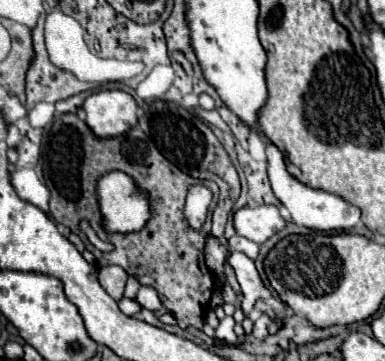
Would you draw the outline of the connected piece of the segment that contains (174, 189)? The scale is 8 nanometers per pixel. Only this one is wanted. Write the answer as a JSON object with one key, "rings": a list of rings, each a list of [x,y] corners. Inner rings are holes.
{"rings":[[[66,113],[60,115],[58,119],[54,119],[52,129],[50,129],[50,137],[48,137],[48,147],[44,153],[44,181],[46,187],[50,189],[50,211],[56,219],[56,223],[62,223],[66,227],[70,227],[72,233],[76,233],[86,249],[96,257],[96,265],[98,267],[106,267],[106,265],[120,265],[128,275],[134,275],[142,285],[148,283],[158,291],[158,297],[162,301],[162,305],[174,315],[178,327],[188,329],[188,327],[196,327],[202,329],[204,323],[204,309],[208,309],[210,297],[214,293],[214,279],[210,269],[204,263],[204,245],[206,239],[210,235],[210,227],[202,229],[202,231],[192,231],[188,221],[184,219],[184,197],[190,185],[196,185],[198,181],[186,173],[182,173],[180,169],[176,169],[176,165],[172,165],[152,143],[150,137],[144,135],[144,131],[136,125],[132,127],[132,149],[130,149],[130,139],[128,135],[124,137],[114,137],[114,139],[98,139],[92,135],[90,127],[78,119],[78,115]],[[110,171],[124,171],[126,175],[130,175],[134,179],[134,183],[138,185],[140,191],[148,193],[150,199],[150,219],[146,223],[146,227],[142,231],[136,233],[108,233],[102,227],[102,213],[100,213],[100,205],[98,205],[98,195],[96,195],[96,185],[98,179]],[[80,219],[88,219],[90,225],[94,227],[94,231],[98,233],[100,239],[110,241],[114,245],[114,251],[110,253],[102,253],[98,251],[88,239],[86,235],[80,231],[78,223]]]}

